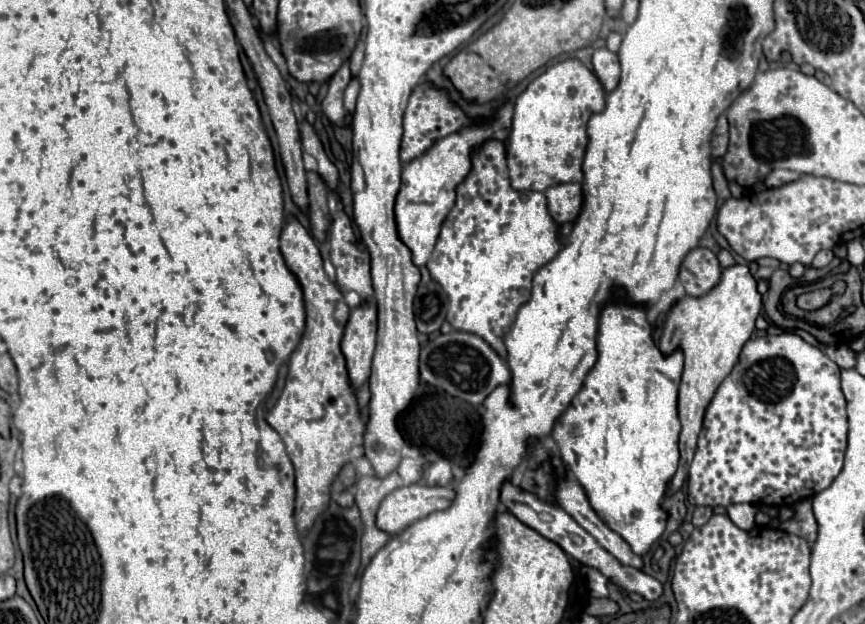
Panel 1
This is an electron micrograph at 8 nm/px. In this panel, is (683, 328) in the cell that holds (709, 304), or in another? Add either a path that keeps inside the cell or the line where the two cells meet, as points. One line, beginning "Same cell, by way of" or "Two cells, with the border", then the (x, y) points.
Same cell, by way of (706, 317), (695, 313)

